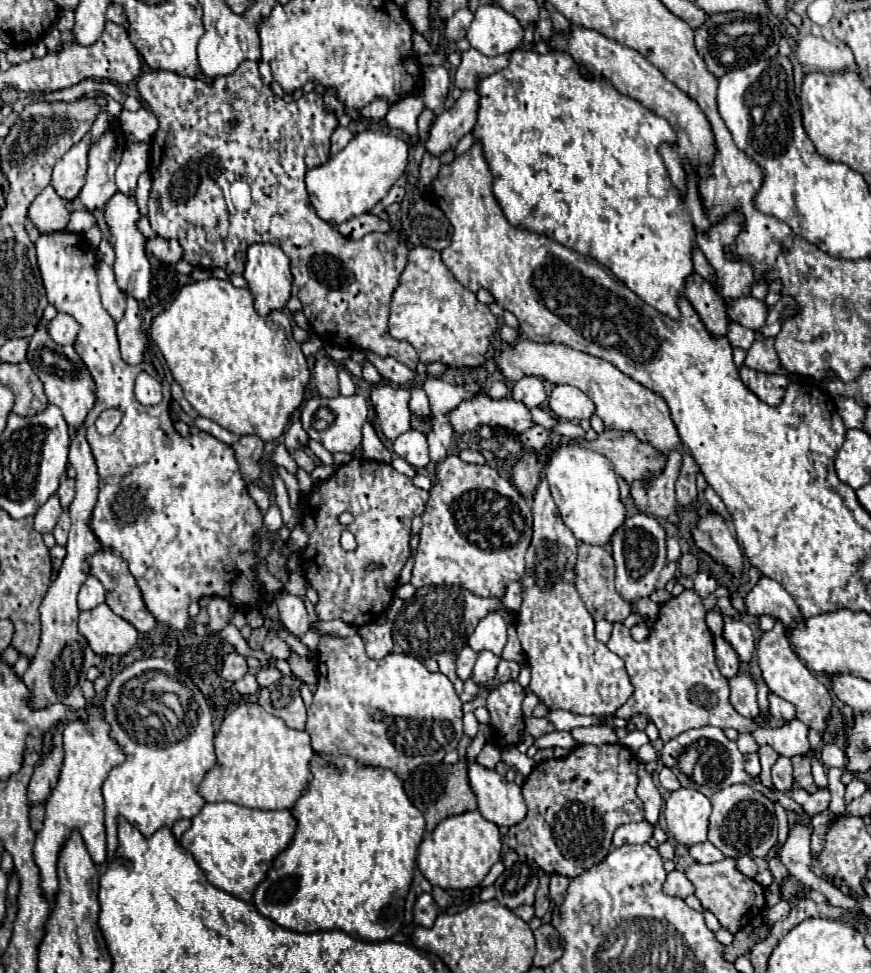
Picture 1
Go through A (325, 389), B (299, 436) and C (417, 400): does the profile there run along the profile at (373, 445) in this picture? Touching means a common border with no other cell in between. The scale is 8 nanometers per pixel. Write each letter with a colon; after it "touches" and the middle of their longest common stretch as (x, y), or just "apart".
A: apart
B: apart
C: apart

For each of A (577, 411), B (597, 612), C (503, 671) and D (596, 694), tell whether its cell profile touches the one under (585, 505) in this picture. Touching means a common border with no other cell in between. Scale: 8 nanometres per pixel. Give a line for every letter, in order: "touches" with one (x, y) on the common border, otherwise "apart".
A: apart
B: touches (595, 545)
C: apart
D: touches (559, 512)

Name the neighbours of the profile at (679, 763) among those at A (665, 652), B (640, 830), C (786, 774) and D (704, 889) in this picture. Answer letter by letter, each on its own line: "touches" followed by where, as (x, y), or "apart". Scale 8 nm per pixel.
A: touches (694, 728)
B: apart
C: touches (779, 790)
D: apart

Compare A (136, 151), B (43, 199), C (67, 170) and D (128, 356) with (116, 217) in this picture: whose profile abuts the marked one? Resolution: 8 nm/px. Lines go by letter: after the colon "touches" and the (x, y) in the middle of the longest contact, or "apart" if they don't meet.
A: touches (125, 191)
B: apart
C: apart
D: touches (132, 296)

